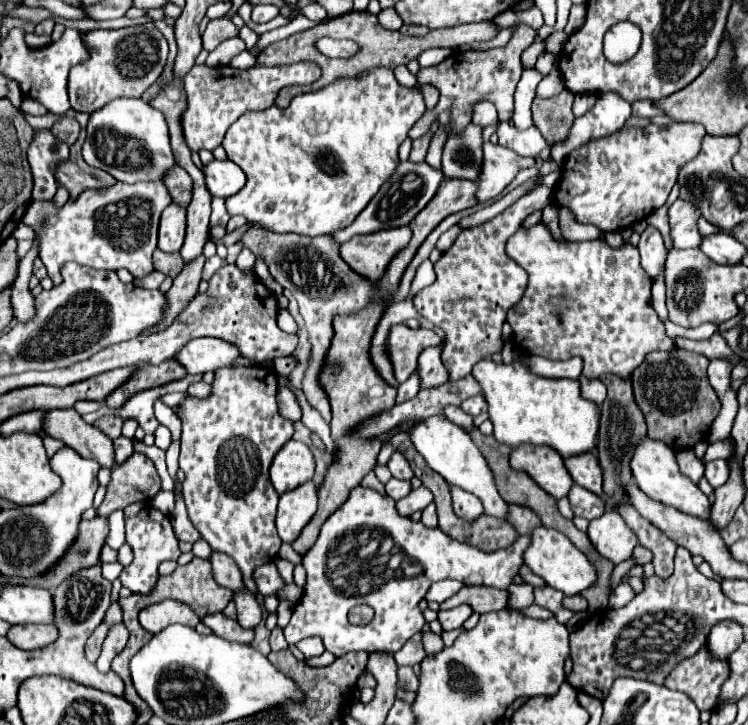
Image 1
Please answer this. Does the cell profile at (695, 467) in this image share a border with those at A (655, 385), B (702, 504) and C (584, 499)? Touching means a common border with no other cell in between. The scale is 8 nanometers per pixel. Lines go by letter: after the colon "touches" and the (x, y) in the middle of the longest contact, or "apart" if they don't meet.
A: touches (683, 450)
B: touches (681, 472)
C: apart

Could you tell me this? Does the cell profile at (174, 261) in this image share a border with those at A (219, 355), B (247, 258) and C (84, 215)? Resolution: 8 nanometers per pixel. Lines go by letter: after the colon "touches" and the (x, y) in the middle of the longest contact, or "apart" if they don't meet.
A: apart
B: apart
C: touches (152, 260)

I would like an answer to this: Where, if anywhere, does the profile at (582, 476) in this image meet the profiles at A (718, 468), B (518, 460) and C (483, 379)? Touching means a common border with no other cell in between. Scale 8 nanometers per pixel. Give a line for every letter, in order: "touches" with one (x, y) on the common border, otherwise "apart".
A: apart
B: touches (567, 471)
C: touches (580, 453)

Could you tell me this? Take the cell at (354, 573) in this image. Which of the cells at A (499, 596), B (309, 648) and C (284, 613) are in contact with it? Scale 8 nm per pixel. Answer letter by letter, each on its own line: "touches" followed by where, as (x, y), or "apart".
A: touches (485, 586)
B: touches (314, 636)
C: touches (290, 617)

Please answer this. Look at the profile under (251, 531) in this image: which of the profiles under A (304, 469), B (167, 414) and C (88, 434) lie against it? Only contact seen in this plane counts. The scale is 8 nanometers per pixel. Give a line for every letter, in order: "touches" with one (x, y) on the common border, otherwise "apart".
A: touches (271, 464)
B: touches (180, 425)
C: apart

